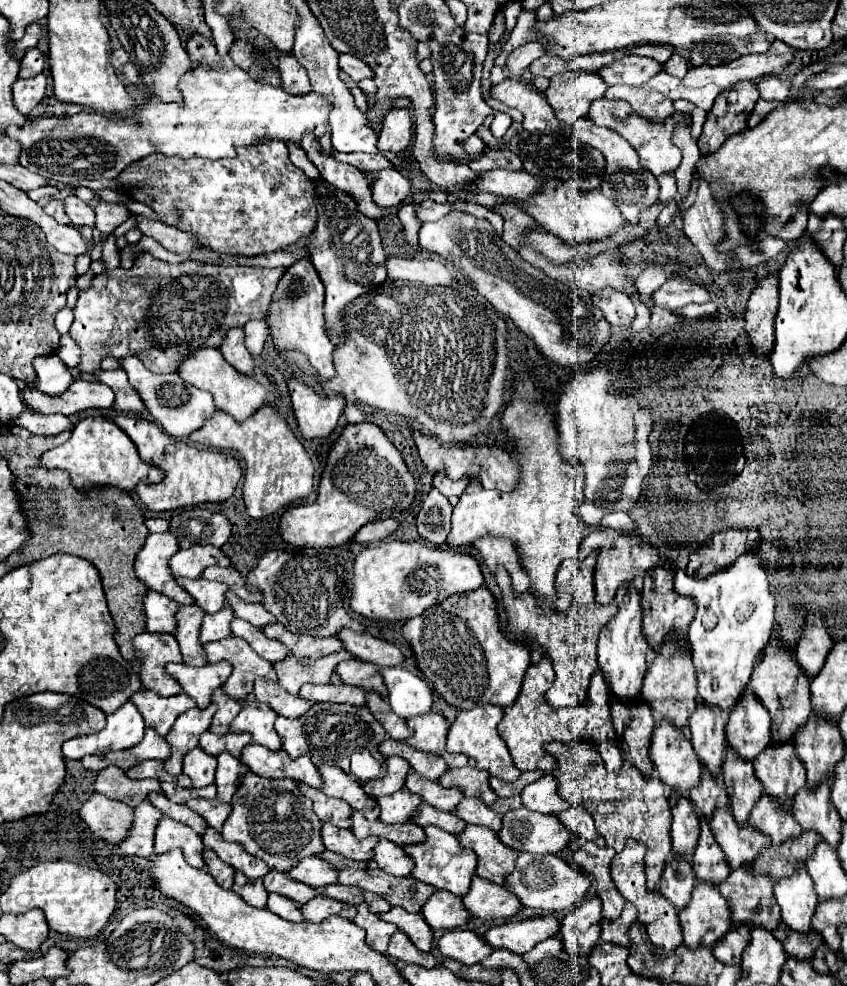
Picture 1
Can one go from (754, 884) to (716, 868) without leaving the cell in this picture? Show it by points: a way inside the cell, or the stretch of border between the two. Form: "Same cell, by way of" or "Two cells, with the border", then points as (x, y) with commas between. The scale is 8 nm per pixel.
Two cells, with the border (718, 886), (721, 885), (721, 883), (724, 883), (729, 878), (729, 875), (731, 874), (732, 870)

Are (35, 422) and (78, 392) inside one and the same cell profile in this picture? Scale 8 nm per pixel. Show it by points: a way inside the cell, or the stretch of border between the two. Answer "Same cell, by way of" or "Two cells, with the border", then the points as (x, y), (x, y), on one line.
Two cells, with the border (27, 409), (32, 410), (32, 412), (35, 413), (42, 413), (43, 415), (54, 415), (55, 413), (60, 413), (66, 415), (67, 417), (73, 417)

